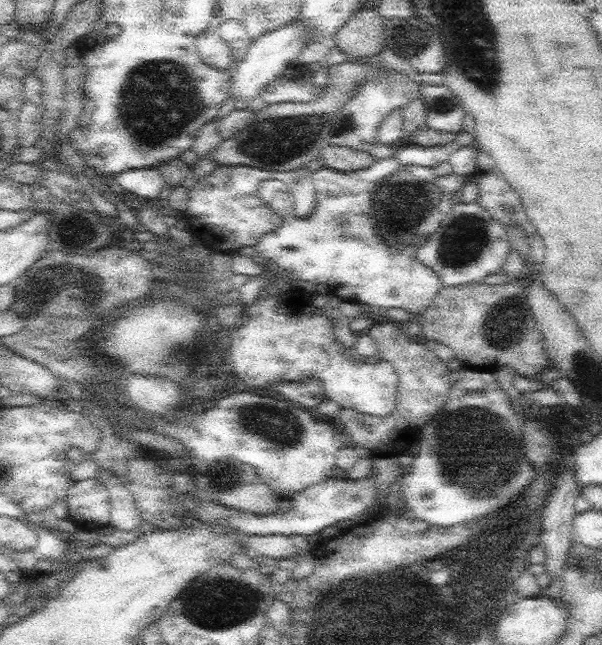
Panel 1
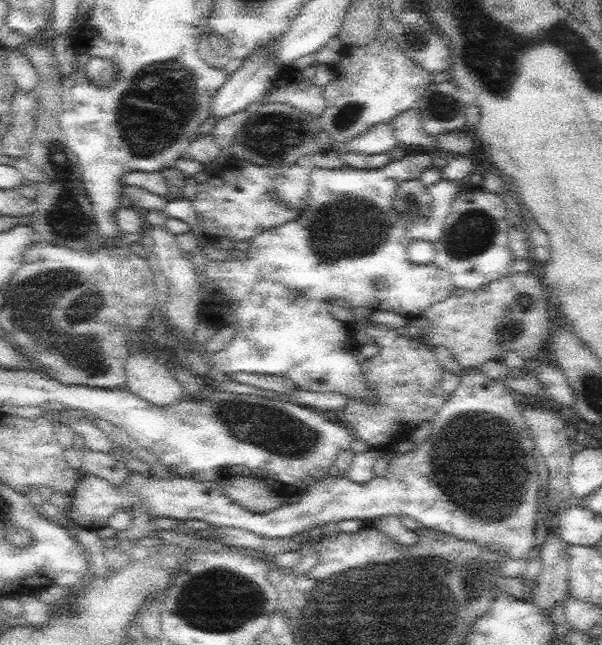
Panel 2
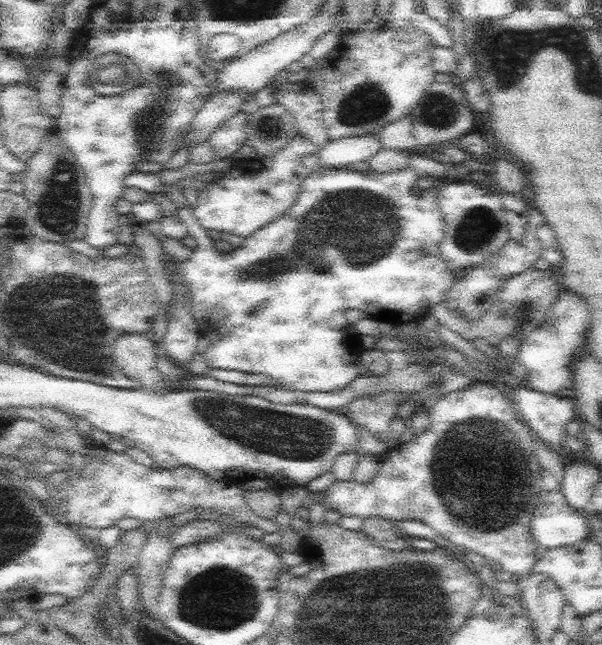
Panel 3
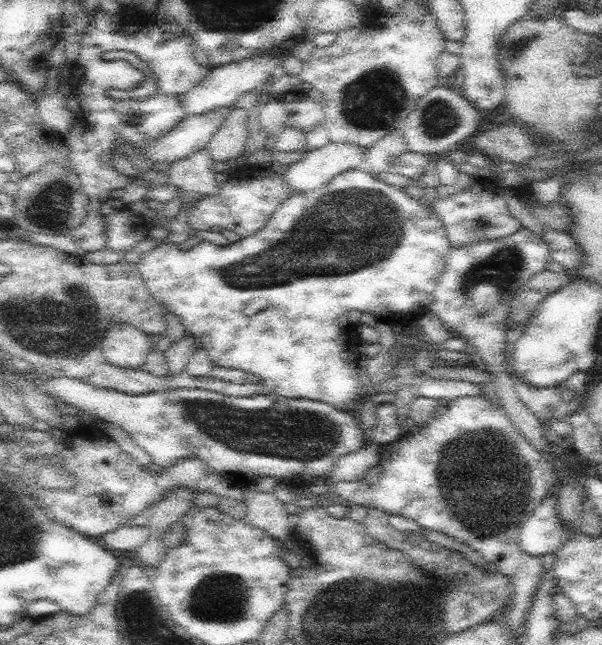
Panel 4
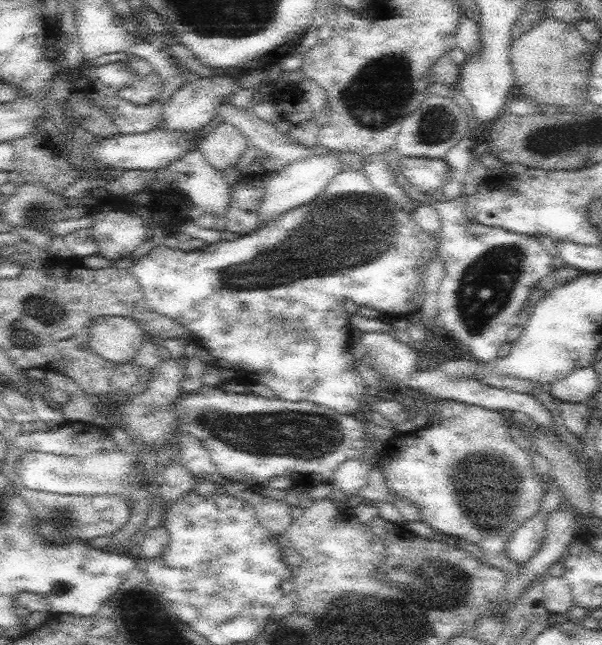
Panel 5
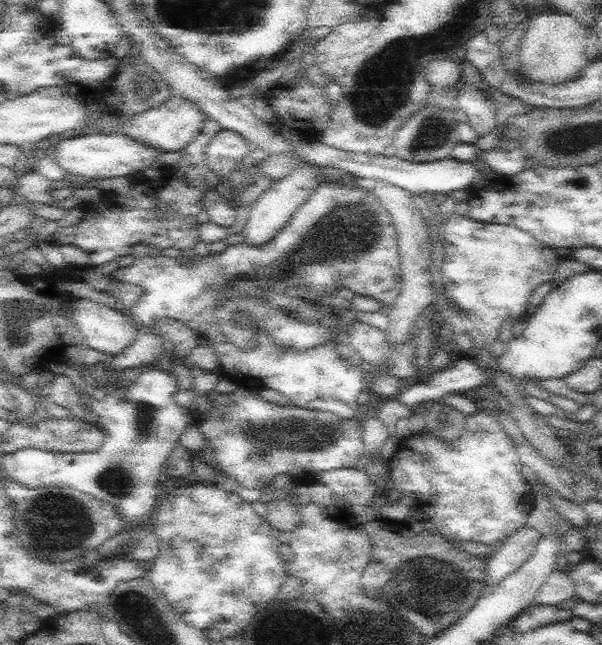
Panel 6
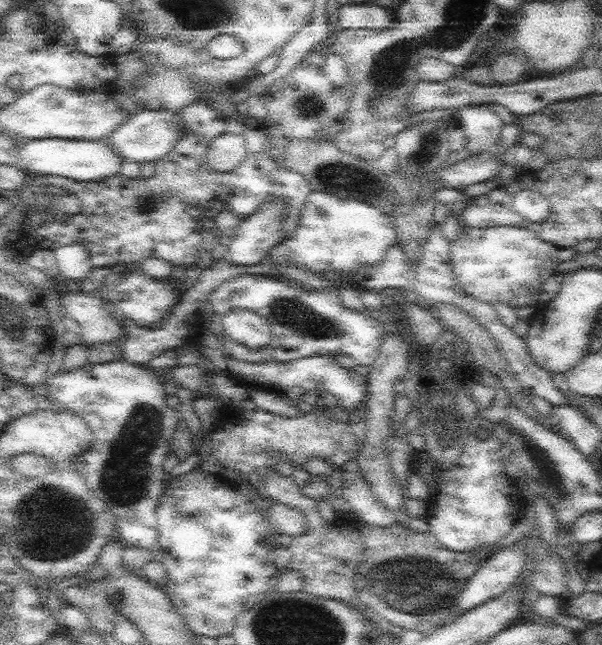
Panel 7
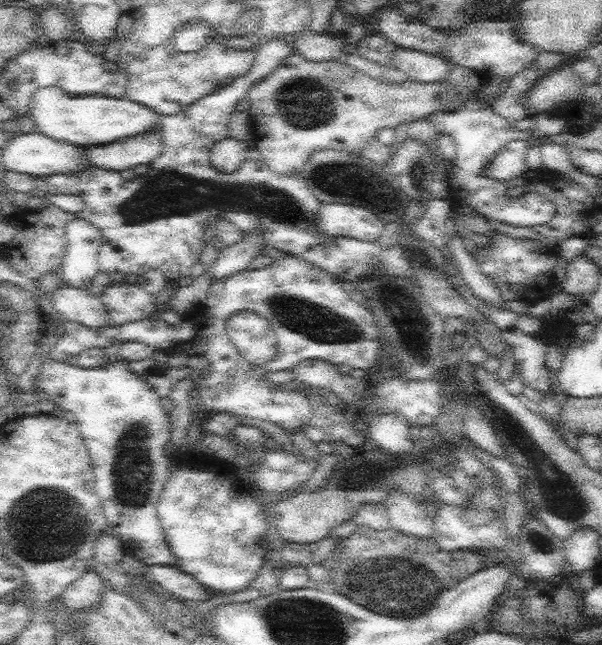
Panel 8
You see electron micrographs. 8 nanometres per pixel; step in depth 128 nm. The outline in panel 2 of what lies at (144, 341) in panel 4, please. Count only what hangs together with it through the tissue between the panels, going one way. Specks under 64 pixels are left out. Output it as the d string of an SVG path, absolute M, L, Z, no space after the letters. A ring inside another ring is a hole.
M130 346L126 361L126 374L129 391L136 396L141 396L150 404L158 406L170 406L184 397L182 383L166 366L158 363L154 356L148 356L148 351L141 348Z

